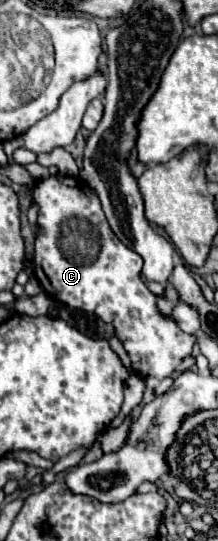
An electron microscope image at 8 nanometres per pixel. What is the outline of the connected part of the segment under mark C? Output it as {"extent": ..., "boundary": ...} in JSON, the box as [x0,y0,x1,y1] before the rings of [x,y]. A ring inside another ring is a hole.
{"extent":[34,176,196,380],"boundary":[[[48,176],[46,180],[36,182],[34,186],[34,204],[38,204],[38,234],[36,234],[36,250],[34,250],[34,264],[36,264],[36,278],[40,280],[44,292],[64,302],[74,310],[84,310],[96,314],[100,320],[114,324],[116,336],[124,344],[126,352],[132,358],[132,372],[138,376],[154,376],[158,380],[170,376],[176,366],[192,352],[196,338],[192,334],[184,334],[172,318],[166,318],[156,308],[156,296],[148,290],[148,286],[140,280],[142,272],[142,258],[126,248],[116,234],[110,230],[104,210],[100,206],[100,198],[94,190],[80,178],[74,176]]]}

